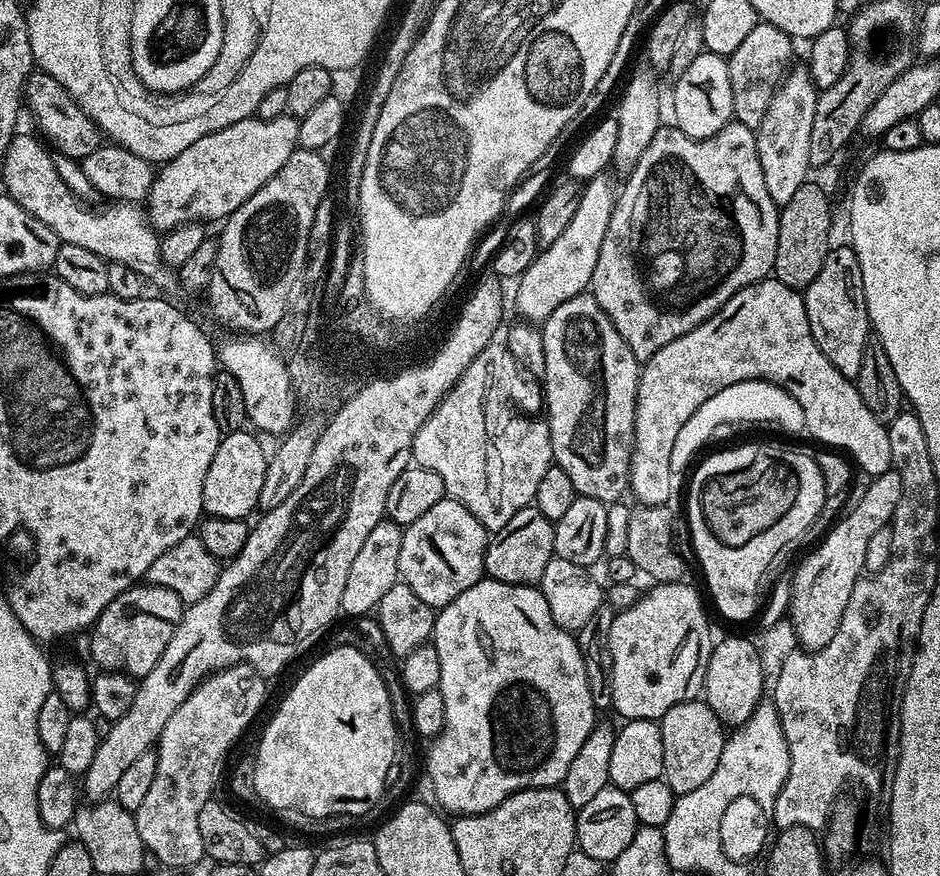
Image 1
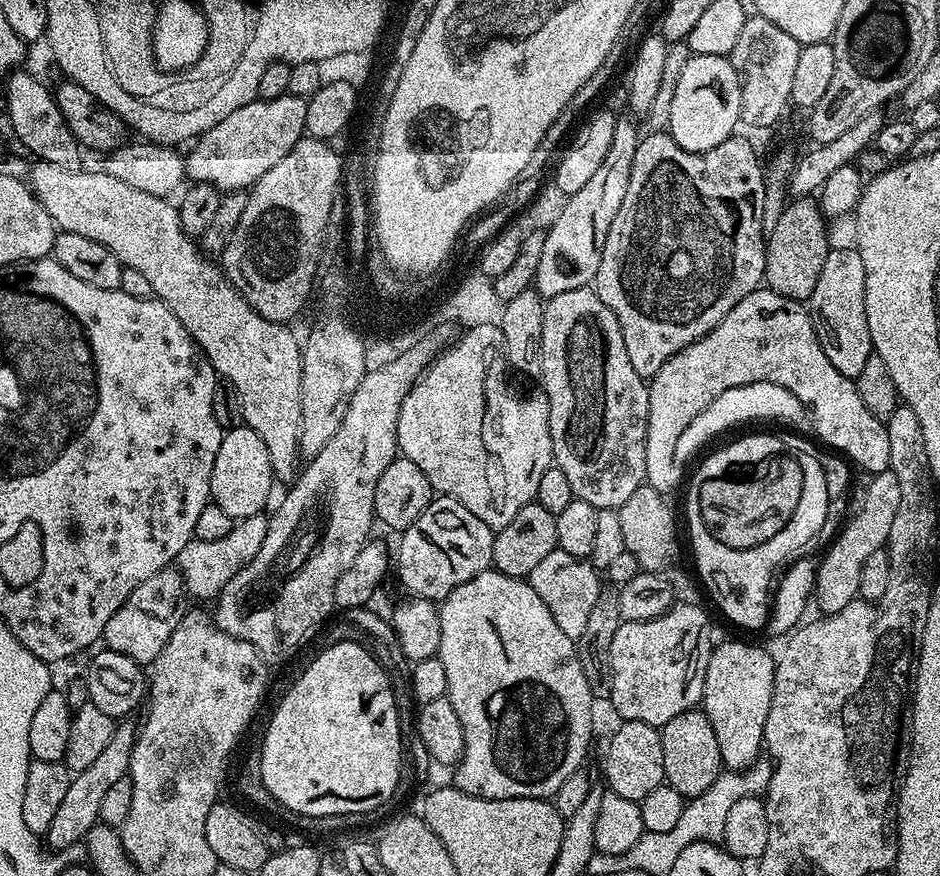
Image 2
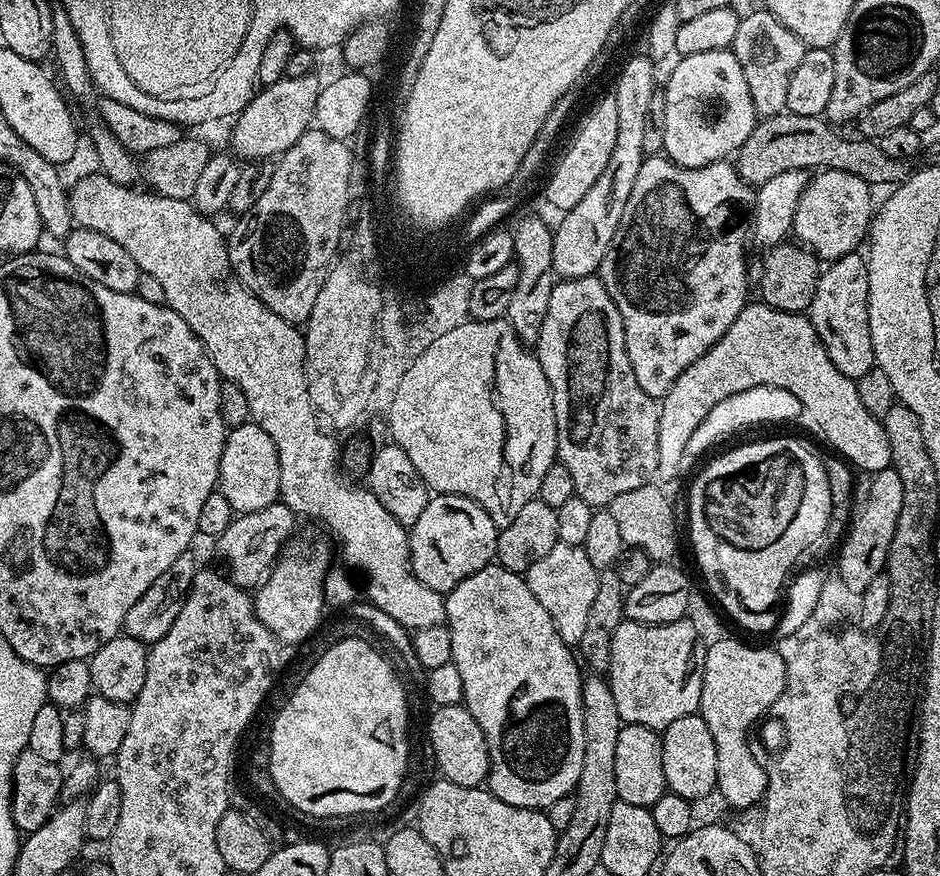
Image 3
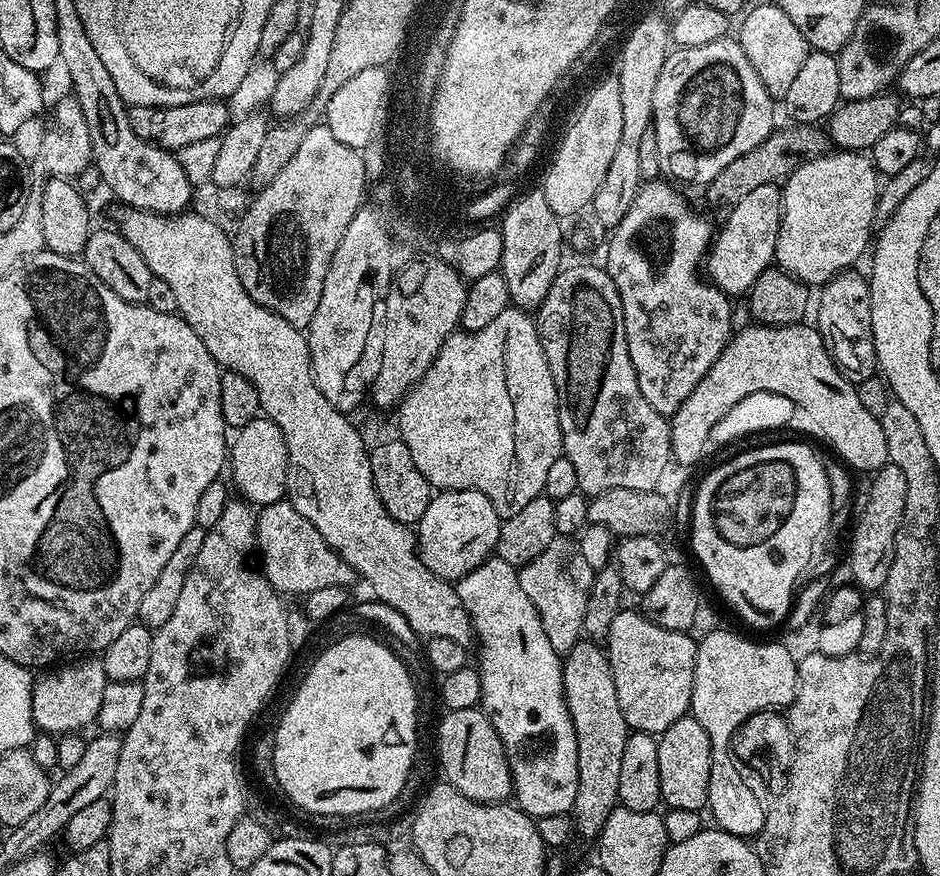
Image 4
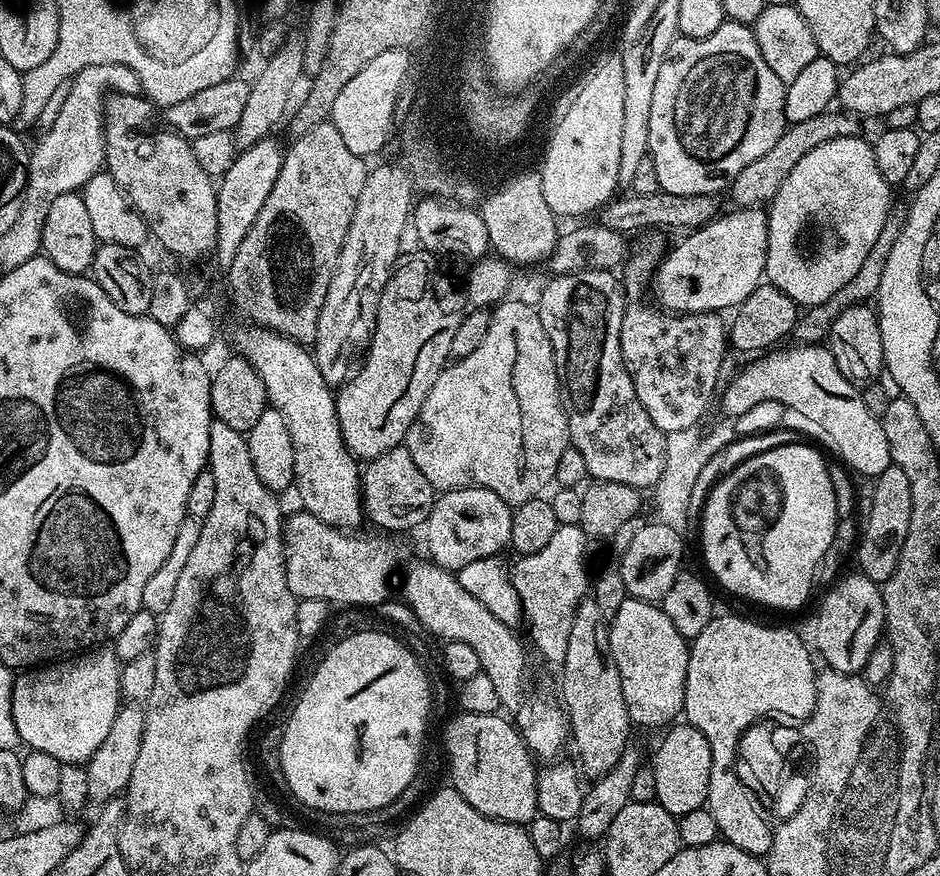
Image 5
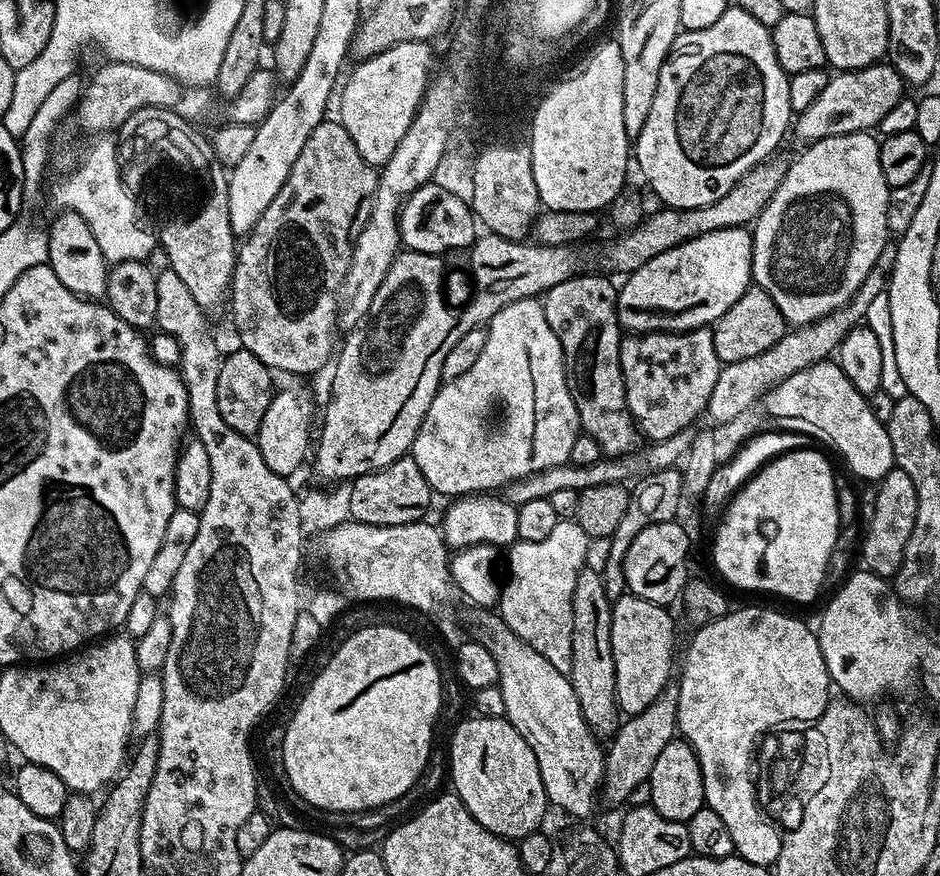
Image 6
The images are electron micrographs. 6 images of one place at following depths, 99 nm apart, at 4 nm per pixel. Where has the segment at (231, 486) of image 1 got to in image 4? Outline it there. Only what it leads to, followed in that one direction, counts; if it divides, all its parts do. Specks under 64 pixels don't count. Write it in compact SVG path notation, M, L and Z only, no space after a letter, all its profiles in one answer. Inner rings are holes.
M261 414L254 422L242 426L235 433L230 444L230 455L226 460L227 467L232 468L231 483L241 497L253 506L273 504L285 499L288 491L288 451L286 438L282 438L282 430L274 426L268 417Z

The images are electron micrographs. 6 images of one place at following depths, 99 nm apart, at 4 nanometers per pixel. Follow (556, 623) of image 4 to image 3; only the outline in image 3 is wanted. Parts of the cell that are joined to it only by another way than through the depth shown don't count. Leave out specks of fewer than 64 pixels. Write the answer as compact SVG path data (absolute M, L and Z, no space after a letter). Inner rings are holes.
M557 542L541 560L530 566L528 572L523 573L523 577L530 586L530 594L534 594L534 598L542 602L546 614L550 614L550 622L554 622L554 630L558 630L558 638L570 646L579 646L600 581L600 572L590 566L584 547Z

